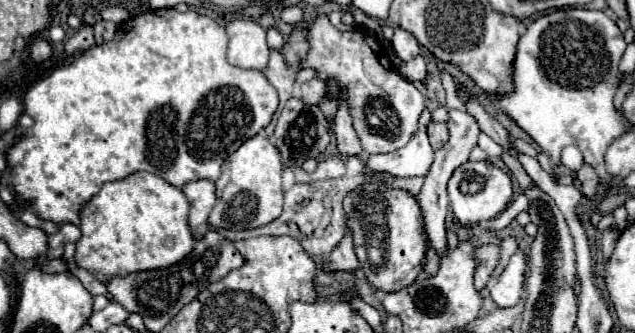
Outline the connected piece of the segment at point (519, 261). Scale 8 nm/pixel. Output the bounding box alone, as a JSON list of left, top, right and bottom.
[491,250,525,308]

